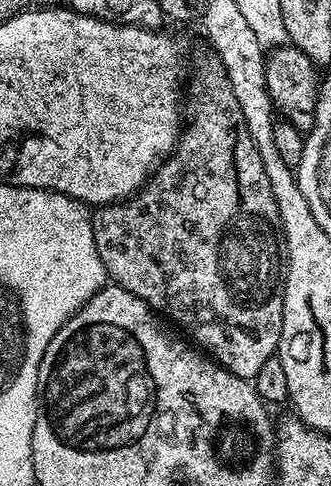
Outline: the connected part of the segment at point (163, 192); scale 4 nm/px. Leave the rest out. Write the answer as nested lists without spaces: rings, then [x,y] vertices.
[[[213,55],[202,57],[198,61],[198,70],[194,78],[188,81],[188,124],[181,130],[178,144],[169,157],[150,174],[146,184],[138,192],[133,193],[125,201],[116,201],[113,205],[100,205],[93,210],[90,222],[92,235],[96,243],[96,255],[100,255],[100,263],[104,263],[107,278],[124,291],[132,291],[145,305],[149,305],[155,314],[163,318],[171,317],[184,332],[185,336],[201,352],[209,355],[217,364],[222,365],[232,375],[252,379],[264,363],[278,352],[280,335],[282,334],[282,287],[284,284],[284,242],[280,211],[276,207],[276,199],[272,195],[272,187],[268,175],[264,173],[264,163],[256,149],[256,143],[245,126],[243,112],[236,103],[232,87],[228,83],[228,75],[224,71],[224,63]]]

